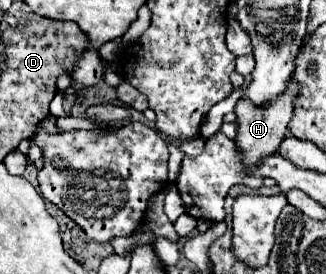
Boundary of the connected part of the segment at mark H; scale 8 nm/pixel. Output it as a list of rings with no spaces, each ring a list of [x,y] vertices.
[[[292,79],[286,87],[286,91],[274,101],[274,103],[268,103],[264,109],[258,109],[254,107],[248,99],[240,99],[238,105],[236,105],[236,121],[238,121],[238,133],[236,133],[236,147],[238,147],[238,153],[240,153],[240,159],[242,159],[242,165],[248,169],[248,171],[254,171],[260,167],[260,163],[270,157],[270,153],[278,153],[278,147],[284,139],[284,133],[286,133],[286,127],[288,127],[288,121],[292,119],[292,99],[294,95],[298,93],[298,85],[296,81]]]

